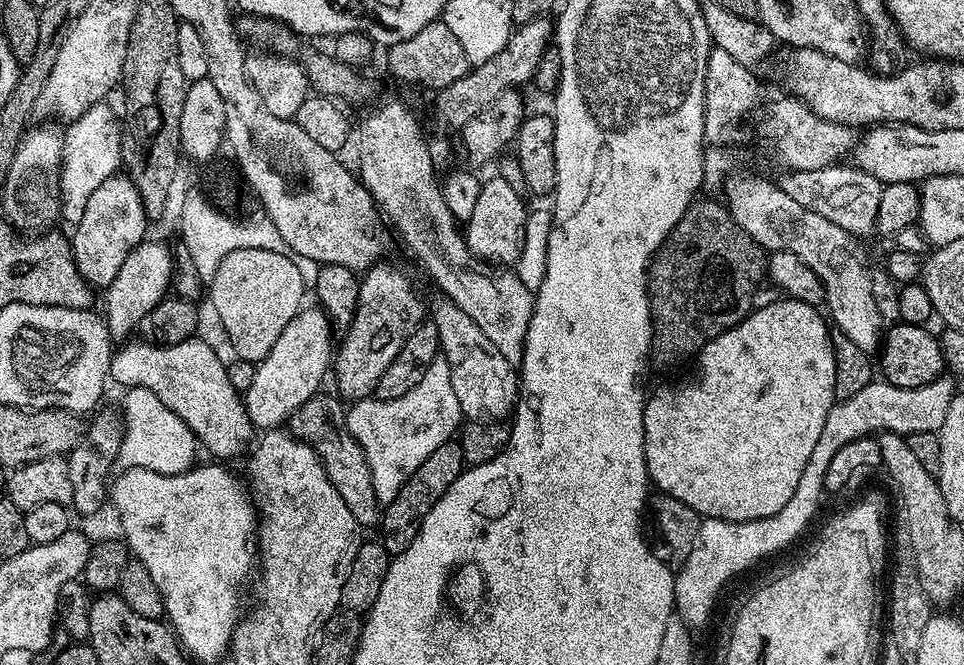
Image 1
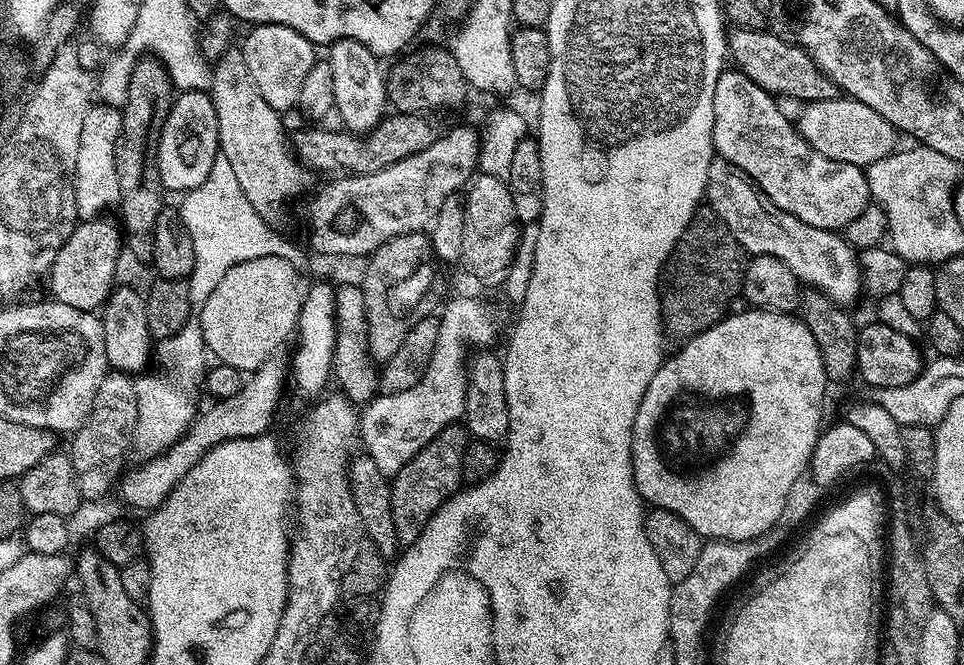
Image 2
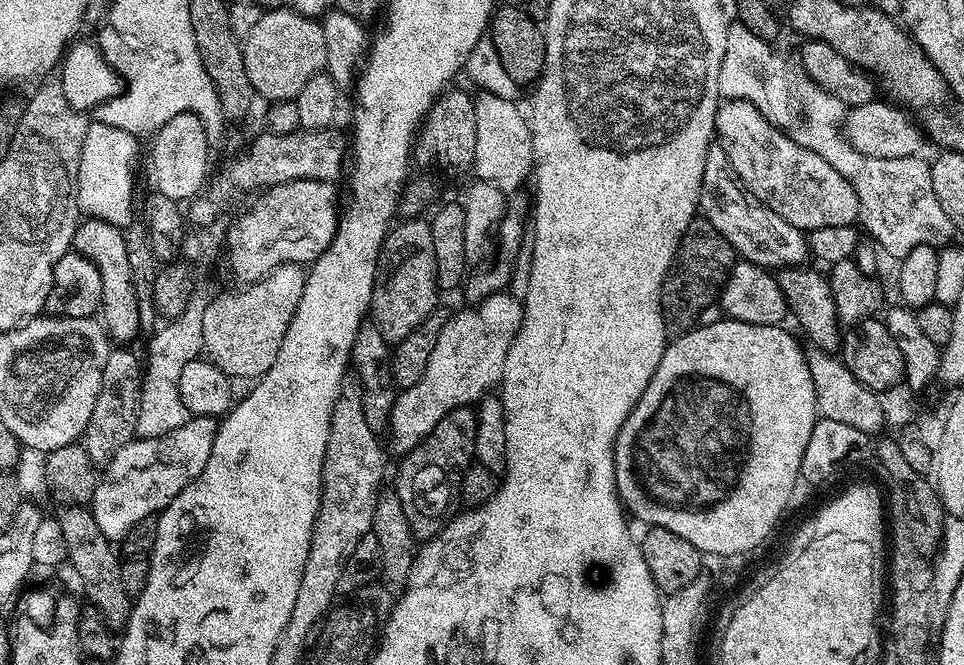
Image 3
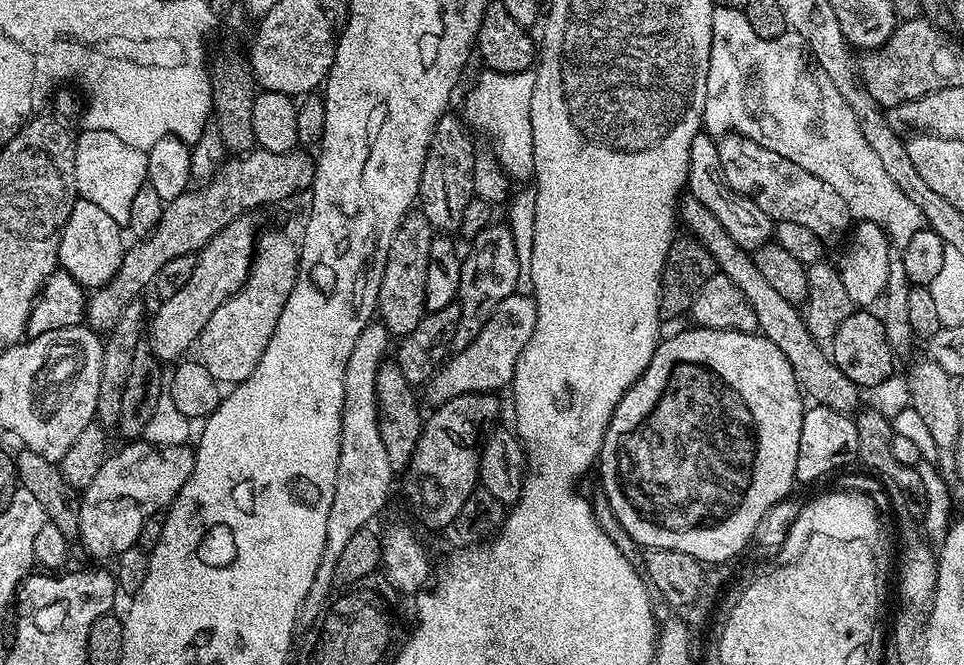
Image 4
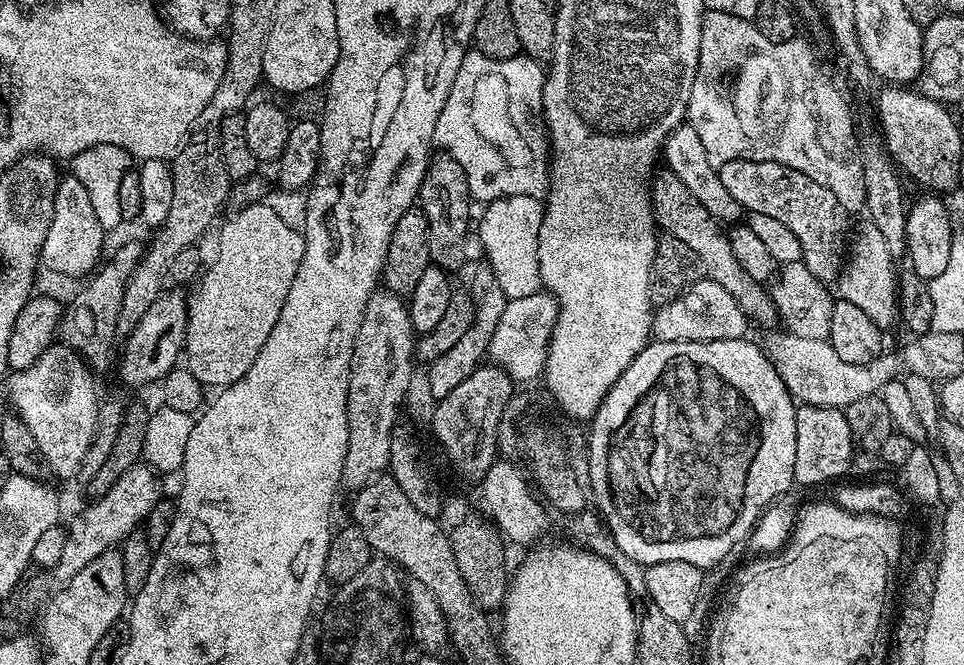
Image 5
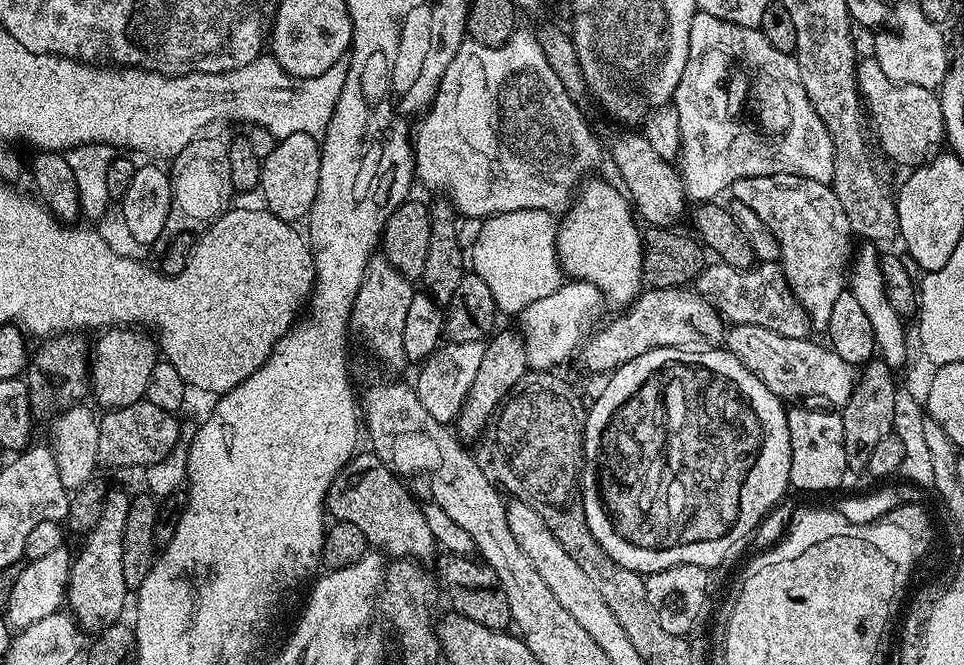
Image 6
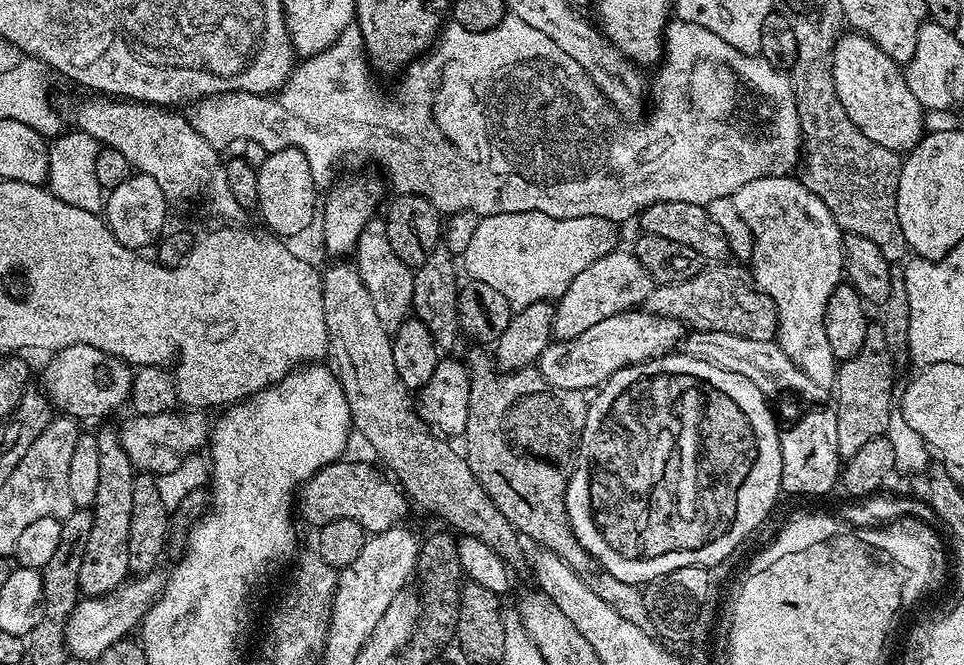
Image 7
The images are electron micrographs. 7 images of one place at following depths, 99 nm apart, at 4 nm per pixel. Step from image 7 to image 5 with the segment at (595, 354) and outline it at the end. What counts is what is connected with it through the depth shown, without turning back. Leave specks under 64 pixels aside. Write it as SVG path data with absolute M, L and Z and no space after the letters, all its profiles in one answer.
M707 276L692 285L668 304L659 305L653 313L653 337L664 341L728 341L741 340L750 329L748 316L737 300L718 282Z

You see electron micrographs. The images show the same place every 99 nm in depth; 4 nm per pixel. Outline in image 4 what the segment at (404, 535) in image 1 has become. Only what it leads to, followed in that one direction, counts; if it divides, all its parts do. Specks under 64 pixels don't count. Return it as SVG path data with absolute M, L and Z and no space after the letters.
M471 392L450 398L445 404L435 405L432 417L423 421L418 446L412 460L403 473L404 492L408 495L408 504L412 512L428 528L452 526L456 515L462 509L470 492L474 491L480 478L480 450L482 437L497 423L496 415L500 412L497 397L491 392Z

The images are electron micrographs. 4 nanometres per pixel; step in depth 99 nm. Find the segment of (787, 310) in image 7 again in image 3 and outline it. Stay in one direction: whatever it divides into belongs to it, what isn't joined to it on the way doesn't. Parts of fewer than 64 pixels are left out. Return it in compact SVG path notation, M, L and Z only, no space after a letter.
M724 100L716 109L715 139L726 150L726 158L730 158L730 166L736 172L736 180L742 185L745 192L765 204L774 214L786 218L794 227L807 234L818 230L822 226L855 225L860 215L858 194L854 194L854 186L826 162L818 154L806 150L798 142L790 139L786 133L775 128L750 102L745 100Z

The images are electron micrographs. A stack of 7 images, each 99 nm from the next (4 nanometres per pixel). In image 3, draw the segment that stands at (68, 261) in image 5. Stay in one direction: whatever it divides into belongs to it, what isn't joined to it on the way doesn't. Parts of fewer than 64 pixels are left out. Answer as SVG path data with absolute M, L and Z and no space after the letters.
M87 217L83 219L75 230L73 249L92 260L102 276L102 304L100 316L109 337L118 344L128 344L134 336L139 335L138 306L136 306L136 294L134 292L134 282L132 280L132 271L126 253L126 242L124 233L121 229L98 218Z

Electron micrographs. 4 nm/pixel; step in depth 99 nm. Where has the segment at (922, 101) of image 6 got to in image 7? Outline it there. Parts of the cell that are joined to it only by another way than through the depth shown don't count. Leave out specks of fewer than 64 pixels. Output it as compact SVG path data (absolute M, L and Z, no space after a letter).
M854 31L841 35L832 55L832 77L850 122L854 122L870 142L878 142L878 146L886 146L886 150L897 154L907 154L925 135L926 109L914 98L896 61L870 38Z

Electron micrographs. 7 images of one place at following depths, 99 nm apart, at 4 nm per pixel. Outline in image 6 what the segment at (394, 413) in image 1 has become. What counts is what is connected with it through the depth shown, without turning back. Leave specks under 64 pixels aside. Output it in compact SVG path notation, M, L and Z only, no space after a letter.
M572 280L571 282L561 283L554 294L546 294L546 298L538 298L538 302L530 302L526 310L518 313L518 331L524 341L524 346L528 354L529 369L537 372L547 372L559 369L559 364L564 364L574 353L584 344L586 337L593 331L596 319L600 316L600 307L605 307L606 301L598 286L594 286L585 280Z

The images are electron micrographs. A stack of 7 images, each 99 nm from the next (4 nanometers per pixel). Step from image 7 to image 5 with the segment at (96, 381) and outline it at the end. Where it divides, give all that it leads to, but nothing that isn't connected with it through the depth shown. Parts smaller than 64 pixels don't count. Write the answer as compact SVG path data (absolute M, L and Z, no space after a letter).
M165 290L160 297L142 314L138 326L127 333L124 353L120 356L120 380L132 388L140 388L143 384L155 385L163 381L171 368L181 363L188 325L188 301L180 290Z

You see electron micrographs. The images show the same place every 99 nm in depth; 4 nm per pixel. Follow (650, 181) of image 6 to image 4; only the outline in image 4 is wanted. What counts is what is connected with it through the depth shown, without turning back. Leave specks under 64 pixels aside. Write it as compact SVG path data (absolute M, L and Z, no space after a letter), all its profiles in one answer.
M690 194L685 195L678 205L678 220L683 227L685 224L692 231L689 233L700 241L701 248L708 253L714 264L716 260L715 267L718 272L726 275L748 299L754 314L757 315L759 335L774 342L774 346L778 346L778 350L786 354L786 362L790 362L801 389L809 397L812 395L816 404L826 406L830 410L855 413L858 408L856 403L860 404L862 400L861 389L857 388L854 382L850 382L850 378L846 378L842 370L838 370L838 366L830 359L825 349L824 352L820 349L823 348L821 341L814 339L810 330L806 330L801 309L795 304L786 302L782 294L777 294L766 283L765 276L758 274L758 266L754 266L749 249L738 246L738 242L734 242L734 238L726 234L722 222L718 222L718 218L714 218L714 214L710 214L710 210L706 210L706 206L702 206L702 202L698 202L698 198Z

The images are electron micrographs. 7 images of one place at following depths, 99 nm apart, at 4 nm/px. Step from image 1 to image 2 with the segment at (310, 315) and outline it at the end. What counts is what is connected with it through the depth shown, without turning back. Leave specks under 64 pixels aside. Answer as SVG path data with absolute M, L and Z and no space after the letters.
M274 355L270 359L267 359L262 366L255 369L253 373L249 375L242 383L238 394L231 398L222 400L216 400L213 405L204 409L197 415L196 419L192 421L191 426L184 432L182 438L165 451L162 455L149 457L145 459L142 465L131 468L121 477L118 484L118 492L122 494L121 499L127 504L127 502L138 508L144 508L143 510L151 510L156 508L164 501L169 493L172 492L172 488L182 480L193 469L193 466L205 456L210 449L214 446L222 443L223 441L236 440L238 437L254 437L265 435L271 428L272 420L276 414L276 410L280 404L282 398L282 390L284 388L284 382L288 380L288 364L287 361L281 359L281 355Z

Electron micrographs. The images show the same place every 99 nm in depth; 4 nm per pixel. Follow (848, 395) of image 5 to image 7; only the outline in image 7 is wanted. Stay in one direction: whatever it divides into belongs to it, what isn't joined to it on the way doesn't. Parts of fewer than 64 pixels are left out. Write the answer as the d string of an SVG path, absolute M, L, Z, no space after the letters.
M694 330L683 339L682 350L685 355L710 361L724 370L730 370L731 373L741 374L768 398L788 391L802 395L804 399L812 401L812 404L820 404L825 401L825 396L828 396L827 389L810 379L773 339L750 339L726 334L725 331Z

